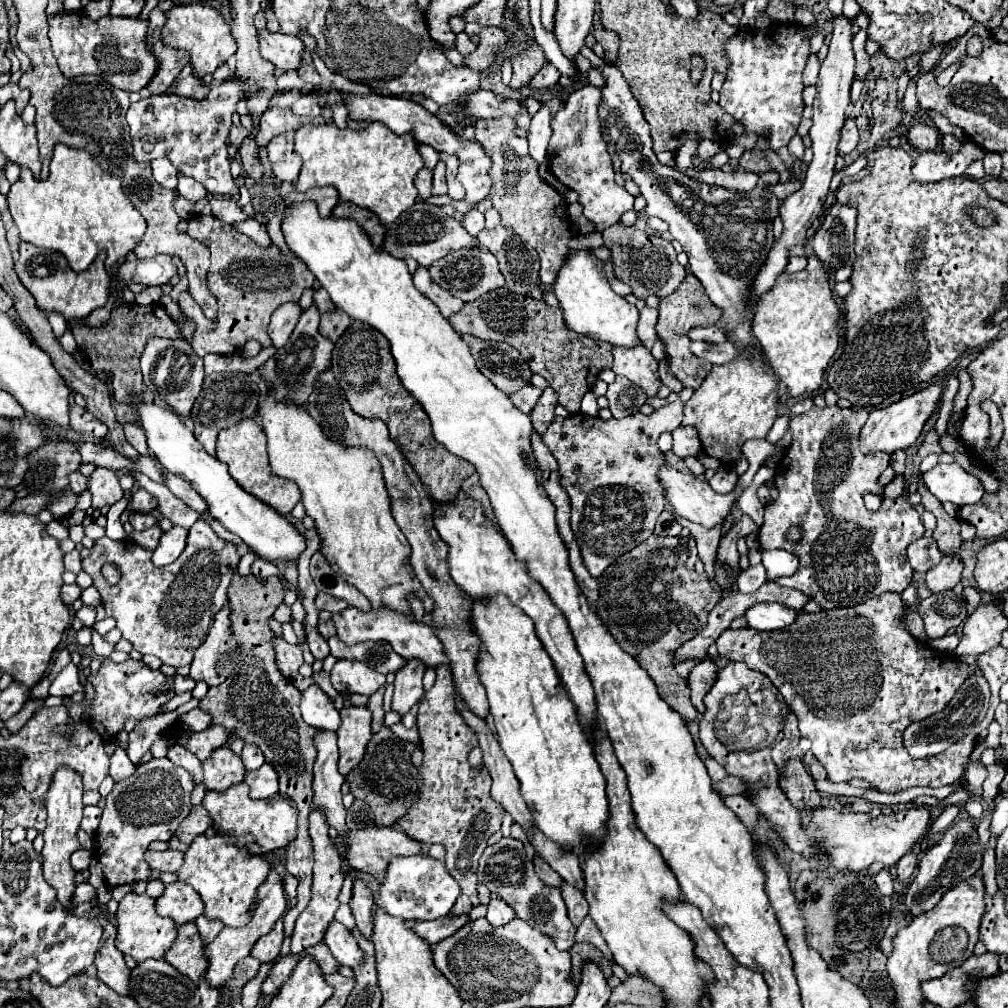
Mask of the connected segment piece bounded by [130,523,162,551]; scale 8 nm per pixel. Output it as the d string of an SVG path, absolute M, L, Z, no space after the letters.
M158 523L156 527L150 527L150 529L140 531L140 533L134 531L134 533L130 535L130 539L132 539L134 543L138 543L138 545L142 545L142 547L148 547L150 551L158 547L160 537L162 537L162 527L160 527L160 523Z

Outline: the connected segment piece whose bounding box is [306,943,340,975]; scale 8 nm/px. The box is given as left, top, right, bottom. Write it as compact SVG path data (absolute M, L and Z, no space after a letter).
M318 943L318 945L310 947L310 949L306 949L306 953L312 955L312 957L318 961L320 969L322 969L326 975L330 975L330 973L338 973L340 963L336 963L336 959L332 957L332 953L328 951L328 947L326 947L324 943Z

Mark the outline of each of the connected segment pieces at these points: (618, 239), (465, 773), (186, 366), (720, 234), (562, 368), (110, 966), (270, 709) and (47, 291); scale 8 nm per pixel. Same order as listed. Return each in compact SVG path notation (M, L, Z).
M616 223L608 227L602 237L604 245L612 251L616 279L628 283L638 299L646 299L648 295L668 297L686 277L686 269L678 263L672 243L660 235L648 235L646 231L640 231L636 227Z
M436 667L436 683L426 691L418 711L418 731L424 751L424 763L420 767L424 785L420 789L418 803L396 823L396 827L424 845L442 843L446 847L446 869L462 889L452 907L452 915L466 915L478 905L478 859L486 849L488 837L500 829L504 809L488 793L492 783L488 769L484 765L476 769L468 763L468 753L478 747L478 739L456 711L454 683L448 667Z
M154 337L146 343L146 349L140 357L140 369L144 375L144 383L152 393L164 393L162 401L170 405L178 415L188 417L190 409L202 389L204 381L204 367L202 367L202 357L194 353L190 343L186 339L164 339L164 337Z
M588 47L582 49L582 55L588 57L592 67L598 67L606 79L606 87L602 89L600 119L602 137L608 143L610 155L620 155L622 171L630 173L632 181L640 185L642 195L648 201L646 213L656 215L670 225L672 237L680 241L690 259L692 273L702 283L712 303L722 307L722 323L728 341L742 353L750 351L754 343L750 331L750 319L754 313L750 287L772 249L772 221L778 217L780 201L768 191L728 191L724 187L690 179L674 167L660 165L656 153L652 151L648 121L644 119L638 101L632 97L620 69L596 57Z
M508 289L484 293L476 301L466 303L462 311L452 315L448 321L460 335L468 333L484 341L504 341L518 349L530 369L550 383L558 395L558 403L572 415L580 413L580 401L584 393L594 387L598 373L604 367L612 367L612 345L568 331L558 307L550 307L528 295L510 293Z
M92 907L88 913L88 917L98 917L102 927L104 927L104 935L102 935L102 947L96 955L96 967L98 967L98 979L104 981L112 991L116 991L118 995L124 997L132 997L132 993L128 991L128 979L130 979L130 969L124 963L124 955L116 949L114 939L116 939L116 927L100 913L98 907Z
M238 573L232 577L232 583L228 587L228 601L232 607L232 633L234 639L240 641L240 653L242 653L242 675L238 675L234 681L224 681L222 685L210 687L208 695L200 701L200 709L208 711L214 717L214 723L226 727L230 733L232 729L236 729L236 735L244 741L244 743L256 743L266 761L272 763L278 771L280 777L280 793L286 793L298 807L300 817L298 817L298 837L286 847L286 871L290 875L294 875L298 879L298 903L294 909L290 909L284 915L284 931L286 937L292 935L294 931L294 923L298 919L298 915L308 907L310 903L310 885L312 885L312 841L308 835L308 813L312 809L312 765L316 761L316 747L314 747L314 735L316 735L316 727L310 727L302 715L300 715L300 691L294 687L294 683L290 679L286 679L278 667L276 667L276 657L274 657L274 633L270 629L270 617L276 611L276 607L282 603L284 597L284 589L282 583L278 581L278 577L268 577L264 583L256 581L252 575L248 579L242 579Z
M20 243L18 259L16 259L14 267L16 267L20 281L34 295L34 299L42 311L48 311L48 313L58 311L66 319L82 319L82 317L88 317L94 309L104 307L108 301L110 275L104 269L104 259L106 259L106 255L102 251L86 271L76 273L68 267L68 261L64 259L64 255L30 245L30 243Z

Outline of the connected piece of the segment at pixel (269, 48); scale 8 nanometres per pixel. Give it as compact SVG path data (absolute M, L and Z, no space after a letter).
M260 31L258 33L260 41L260 53L264 59L274 63L282 71L298 69L302 63L302 53L304 53L304 43L296 35L284 35L284 33L270 33L270 31Z

